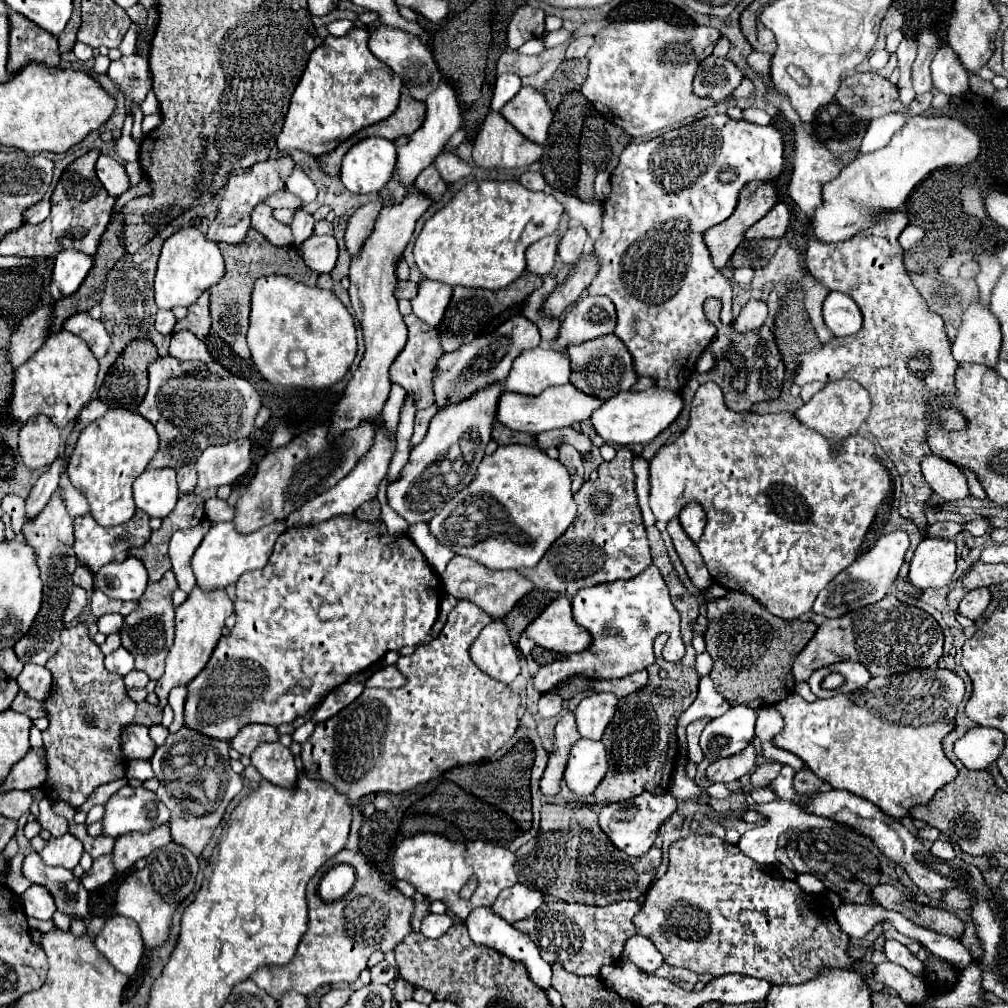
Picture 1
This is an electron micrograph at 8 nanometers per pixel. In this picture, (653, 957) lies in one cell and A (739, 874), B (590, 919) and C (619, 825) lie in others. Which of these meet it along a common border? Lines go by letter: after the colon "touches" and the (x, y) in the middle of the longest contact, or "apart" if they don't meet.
A: touches (653, 944)
B: touches (624, 944)
C: apart

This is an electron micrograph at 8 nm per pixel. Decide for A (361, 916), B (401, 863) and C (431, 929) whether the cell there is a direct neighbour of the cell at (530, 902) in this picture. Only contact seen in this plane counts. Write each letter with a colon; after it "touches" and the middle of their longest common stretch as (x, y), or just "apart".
A: apart
B: touches (500, 892)
C: apart

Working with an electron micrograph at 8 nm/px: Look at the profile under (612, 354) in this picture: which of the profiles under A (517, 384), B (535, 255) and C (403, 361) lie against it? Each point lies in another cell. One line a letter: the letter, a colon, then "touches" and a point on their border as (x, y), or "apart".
A: touches (570, 366)
B: apart
C: apart

